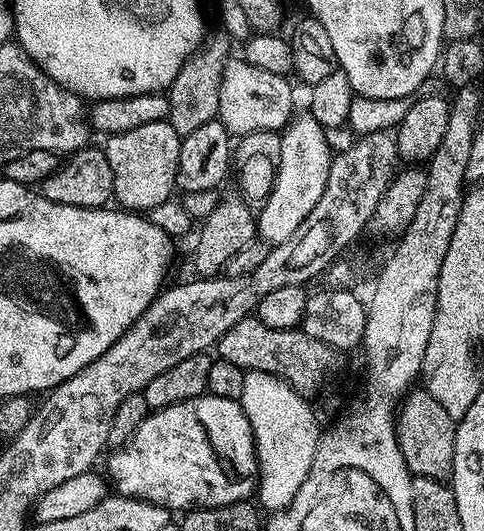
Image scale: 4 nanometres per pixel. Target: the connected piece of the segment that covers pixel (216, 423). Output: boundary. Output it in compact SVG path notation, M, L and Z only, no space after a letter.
M203 395L172 407L153 410L146 414L132 436L111 453L114 454L110 458L105 458L104 473L115 494L138 497L141 501L163 505L171 511L224 507L247 500L256 489L258 456L254 454L252 427L241 404L232 399Z

